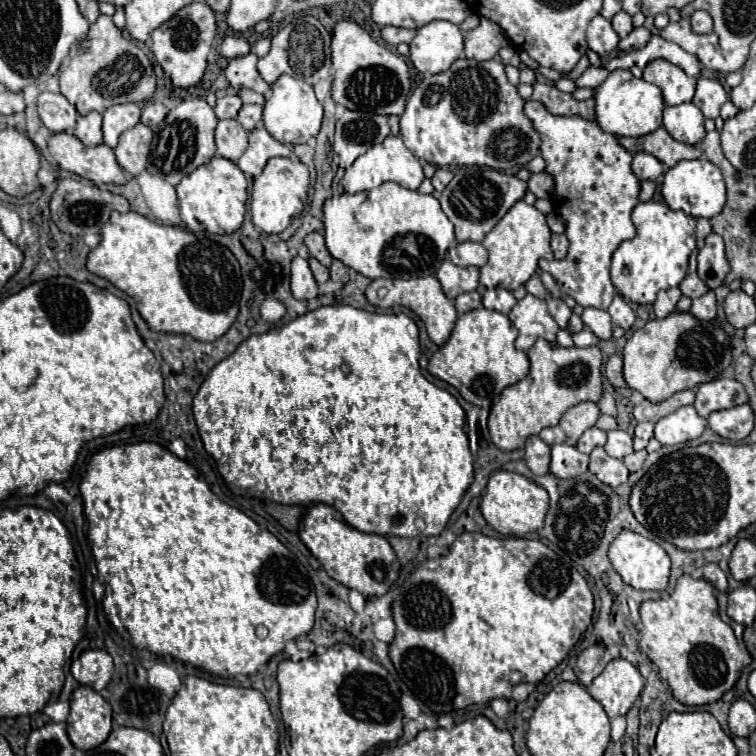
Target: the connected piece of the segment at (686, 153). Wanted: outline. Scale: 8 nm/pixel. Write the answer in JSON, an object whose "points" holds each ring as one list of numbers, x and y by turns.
{"points":[[657,128,651,134,645,134,641,138,627,138,621,136,619,142,625,146,625,150,629,150,631,154,635,152,649,152,653,154,657,160,661,160,667,168,675,166,679,160,691,160,691,158,701,158,701,148,699,146,691,146,685,142,677,142,675,138,671,138,667,134,665,128]]}

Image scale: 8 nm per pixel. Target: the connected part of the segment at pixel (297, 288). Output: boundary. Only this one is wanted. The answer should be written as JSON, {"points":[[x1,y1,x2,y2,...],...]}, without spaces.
{"points":[[297,256,291,262,291,294,297,300,311,300,317,296,317,282,305,258]]}

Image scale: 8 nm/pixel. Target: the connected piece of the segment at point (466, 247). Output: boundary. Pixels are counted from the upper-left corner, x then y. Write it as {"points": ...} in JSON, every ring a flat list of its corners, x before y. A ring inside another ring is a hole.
{"points":[[457,242,453,248,449,248,449,260,457,266,481,268,487,262,487,250,479,242]]}

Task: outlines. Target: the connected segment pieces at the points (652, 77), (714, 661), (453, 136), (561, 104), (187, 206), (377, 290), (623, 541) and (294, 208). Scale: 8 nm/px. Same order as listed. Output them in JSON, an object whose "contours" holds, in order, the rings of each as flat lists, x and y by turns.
{"contours":[[[653,60,643,70,643,80,657,84,663,92,667,106,677,106,689,102,695,94,697,78,689,78,679,66,665,60]],[[683,574,671,596,647,600,639,608,643,622,639,646,659,668,659,676,669,684,673,698,685,706,703,706,719,700,735,686,742,669,752,661,749,652,740,648,733,628,707,606,717,606,715,588,703,578,695,580]],[[459,58,441,74,425,76,409,96,399,122,399,136,417,156,435,166,489,166,495,170,523,168,537,156,539,138,523,114,525,100,509,84,499,58,485,62]],[[523,68,520,70,520,83,527,82,533,86,533,96,531,100,539,100,547,106,547,110,551,114,561,114,561,116,569,116,569,114,581,114,583,118,593,120,593,100,575,100,571,94,565,94,561,90,557,90,551,84,543,84,533,80,533,70]],[[213,156,211,162,199,166,195,172,181,178,177,184,181,222,191,232,211,232,211,234,233,234,243,226,245,202,247,202,247,180,239,166,231,160]],[[425,276,425,278,409,278,409,280,389,280,389,278,377,278,373,280,367,288,365,288,365,298,379,308,391,308,391,306,405,306,411,308,425,324,429,338,435,344,445,344,455,322,457,322,457,310,453,306,453,300,449,300,443,290,441,284,437,282,435,276]],[[621,530,621,534,613,540,609,548,609,560,615,572,623,578,623,582,637,590,665,590,667,588,671,560,667,552,655,540,649,540,631,530]],[[271,158,263,168,263,174,255,178,251,192,251,220,265,234,281,234,287,226,291,226,293,218,297,218,307,202,309,190,309,170,307,166,293,158]]]}

